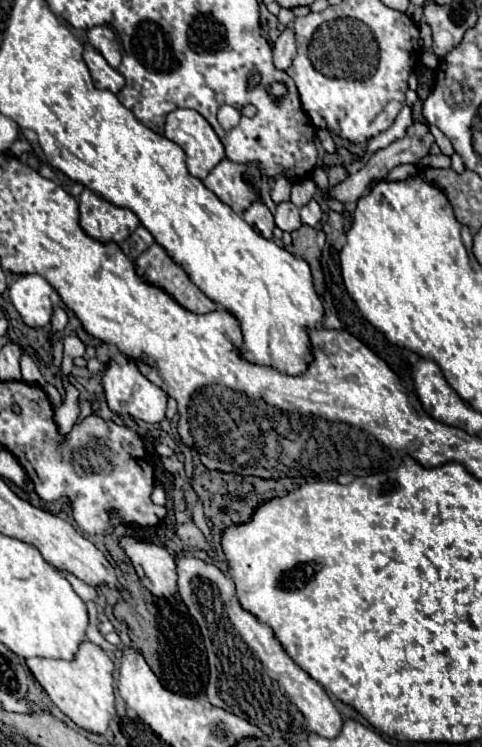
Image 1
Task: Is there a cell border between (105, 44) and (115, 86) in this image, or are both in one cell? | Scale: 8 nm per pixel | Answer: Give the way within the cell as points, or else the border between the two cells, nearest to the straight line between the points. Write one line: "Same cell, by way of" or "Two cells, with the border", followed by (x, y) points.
Two cells, with the border (86, 41), (97, 53), (100, 53), (105, 58), (105, 61), (113, 69), (118, 70)

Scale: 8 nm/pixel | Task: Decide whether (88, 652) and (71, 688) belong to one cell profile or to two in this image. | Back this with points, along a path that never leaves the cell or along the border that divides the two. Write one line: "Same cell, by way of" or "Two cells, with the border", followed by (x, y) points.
Same cell, by way of (75, 671)

